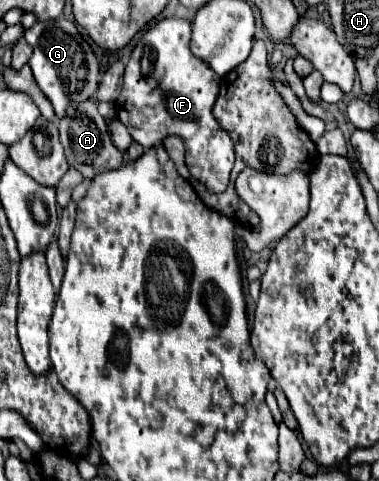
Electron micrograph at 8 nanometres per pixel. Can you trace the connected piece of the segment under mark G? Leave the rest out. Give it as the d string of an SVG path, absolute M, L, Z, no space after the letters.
M66 17L36 23L32 29L26 29L24 37L34 47L28 65L34 73L40 91L52 103L58 119L64 119L68 115L68 107L74 103L96 101L96 91L102 77L100 63L74 23L70 23Z

